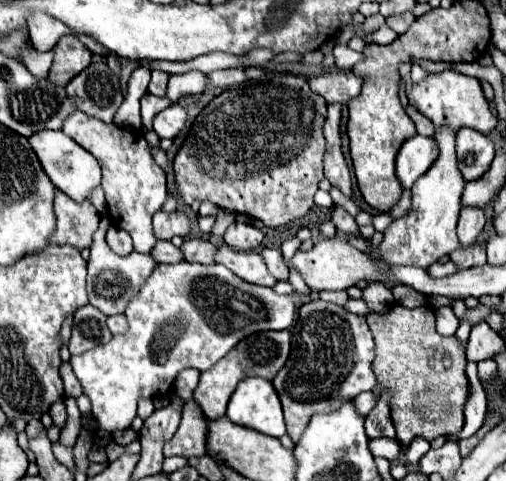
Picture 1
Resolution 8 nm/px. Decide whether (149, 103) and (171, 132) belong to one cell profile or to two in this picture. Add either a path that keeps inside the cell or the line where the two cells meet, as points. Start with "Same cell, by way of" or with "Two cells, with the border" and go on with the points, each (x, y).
Two cells, with the border (153, 129), (154, 117), (156, 117), (156, 115), (160, 113), (160, 111), (167, 109), (168, 107), (170, 107), (170, 105), (173, 105), (174, 103)

